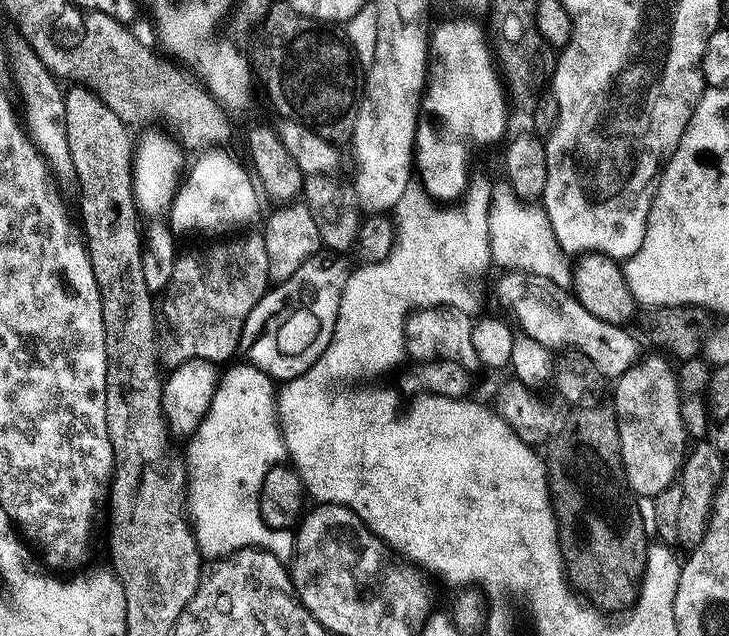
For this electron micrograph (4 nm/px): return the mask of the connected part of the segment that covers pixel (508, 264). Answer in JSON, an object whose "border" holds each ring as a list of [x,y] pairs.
{"border":[[[496,182],[492,185],[488,228],[493,263],[496,262],[504,267],[504,270],[529,277],[544,278],[564,288],[571,285],[571,263],[557,245],[544,209],[539,205],[521,200],[517,193],[512,191],[511,184],[507,182],[501,182],[501,184]]]}

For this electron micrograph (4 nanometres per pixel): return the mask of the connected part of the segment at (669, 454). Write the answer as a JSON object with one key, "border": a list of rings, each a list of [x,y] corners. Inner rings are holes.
{"border":[[[645,355],[615,381],[614,411],[620,435],[620,461],[624,463],[624,480],[627,487],[635,495],[637,492],[640,498],[655,498],[662,494],[662,490],[670,487],[677,479],[686,455],[686,433],[680,418],[678,372],[667,355],[656,355],[660,356]]]}

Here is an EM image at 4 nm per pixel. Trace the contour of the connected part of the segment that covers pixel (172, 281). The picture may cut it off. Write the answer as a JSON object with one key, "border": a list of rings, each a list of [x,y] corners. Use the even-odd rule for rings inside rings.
{"border":[[[259,231],[251,232],[217,239],[217,244],[201,252],[181,251],[172,261],[164,316],[162,312],[165,365],[175,366],[188,360],[231,361],[231,356],[237,355],[247,315],[270,288],[266,242]]]}

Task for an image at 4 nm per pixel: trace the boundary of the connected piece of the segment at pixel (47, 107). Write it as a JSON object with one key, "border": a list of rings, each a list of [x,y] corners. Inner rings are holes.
{"border":[[[19,39],[6,45],[8,62],[12,66],[14,88],[20,91],[20,100],[24,103],[22,124],[33,146],[40,152],[40,157],[48,164],[48,171],[57,181],[73,179],[70,146],[66,142],[64,129],[64,92],[48,68],[33,53],[29,52]]]}

